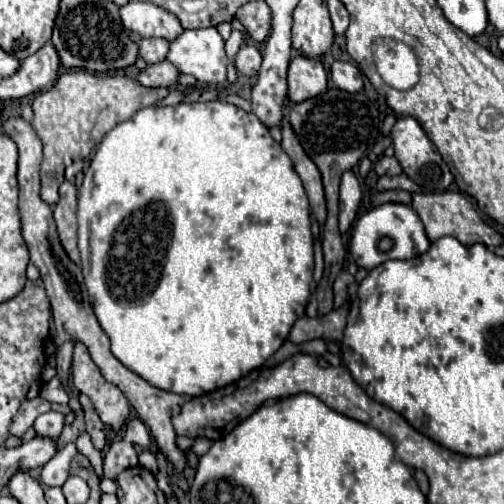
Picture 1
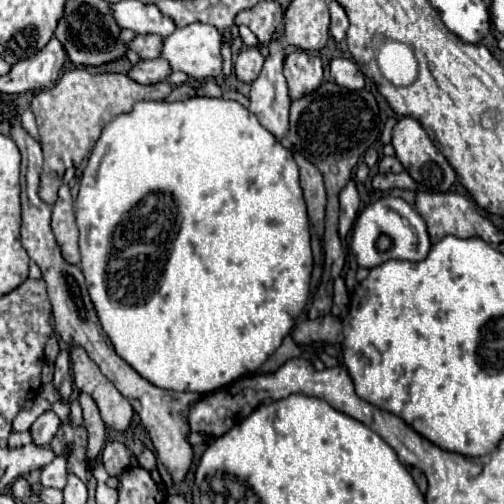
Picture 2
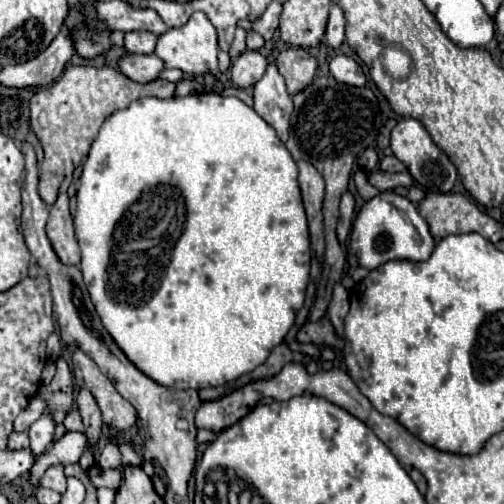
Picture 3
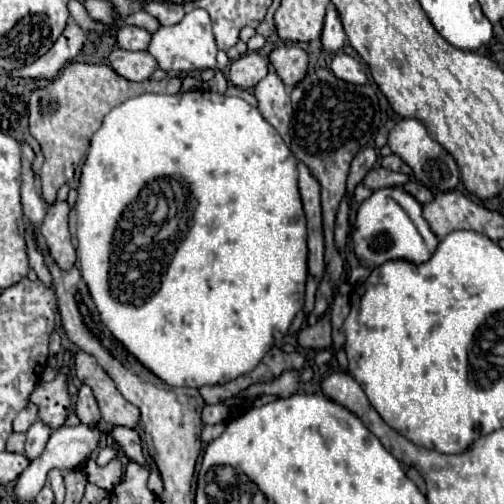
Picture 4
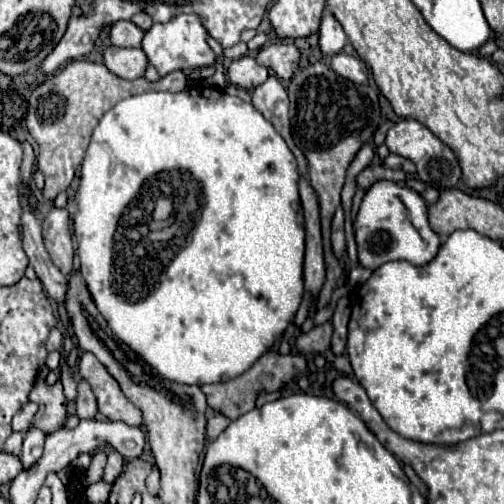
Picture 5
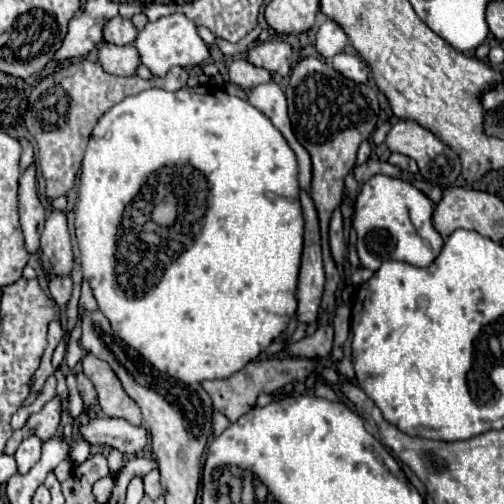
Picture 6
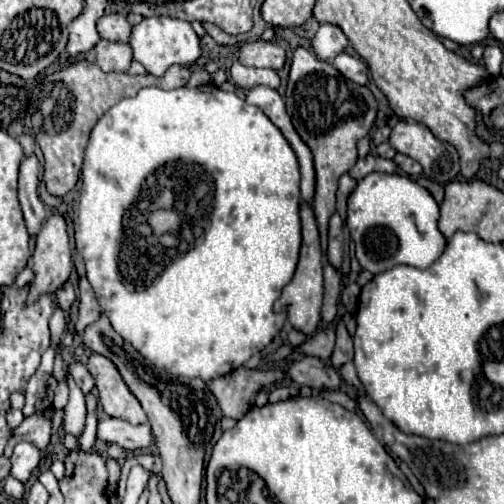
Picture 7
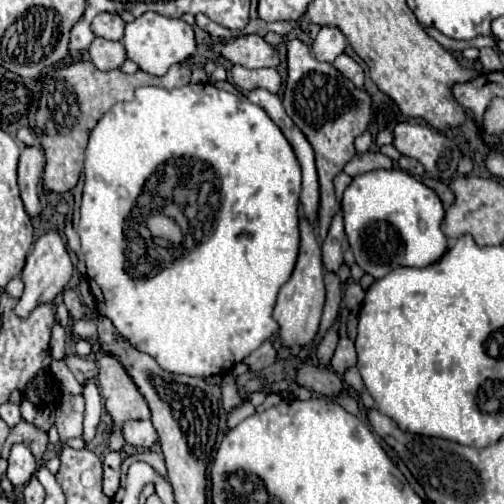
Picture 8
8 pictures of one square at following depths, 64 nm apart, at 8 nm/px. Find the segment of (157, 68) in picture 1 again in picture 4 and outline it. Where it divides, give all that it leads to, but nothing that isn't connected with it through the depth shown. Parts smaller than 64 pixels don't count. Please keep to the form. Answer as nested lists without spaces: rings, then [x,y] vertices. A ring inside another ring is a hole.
[[[114,48],[108,56],[110,60],[110,68],[124,76],[126,80],[148,80],[154,66],[156,66],[156,60],[148,54],[148,52],[128,52],[128,50],[122,50],[122,48]]]

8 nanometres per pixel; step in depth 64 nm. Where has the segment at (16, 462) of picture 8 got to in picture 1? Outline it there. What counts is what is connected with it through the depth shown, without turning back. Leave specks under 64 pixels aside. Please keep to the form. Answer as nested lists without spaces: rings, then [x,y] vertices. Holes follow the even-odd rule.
[[[46,412],[36,418],[34,430],[38,436],[48,436],[48,438],[58,438],[64,428],[64,414],[60,412]]]

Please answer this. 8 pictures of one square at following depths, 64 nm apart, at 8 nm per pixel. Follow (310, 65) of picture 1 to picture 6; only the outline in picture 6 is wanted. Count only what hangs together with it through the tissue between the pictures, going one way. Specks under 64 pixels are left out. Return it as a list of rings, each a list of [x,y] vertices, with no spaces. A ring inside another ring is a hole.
[[[268,40],[268,42],[258,42],[254,48],[250,48],[246,60],[254,66],[286,76],[290,72],[290,56],[292,56],[290,44],[280,42],[280,40],[276,42]]]

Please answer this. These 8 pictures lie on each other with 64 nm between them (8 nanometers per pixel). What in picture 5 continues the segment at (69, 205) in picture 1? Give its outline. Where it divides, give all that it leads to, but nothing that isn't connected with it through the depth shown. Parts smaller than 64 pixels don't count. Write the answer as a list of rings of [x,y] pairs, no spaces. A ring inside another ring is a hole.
[[[52,208],[44,218],[44,248],[50,254],[50,260],[58,266],[60,272],[66,276],[72,272],[72,234],[70,234],[70,220],[66,208]]]

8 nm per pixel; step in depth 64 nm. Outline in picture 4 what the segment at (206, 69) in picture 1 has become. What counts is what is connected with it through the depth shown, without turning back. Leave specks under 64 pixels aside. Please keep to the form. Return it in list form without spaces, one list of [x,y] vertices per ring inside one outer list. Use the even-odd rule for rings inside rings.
[[[194,10],[188,16],[184,16],[174,26],[160,26],[148,44],[148,52],[158,62],[158,68],[164,72],[176,70],[176,72],[194,72],[204,68],[216,68],[216,42],[210,26],[210,18],[204,10]]]

